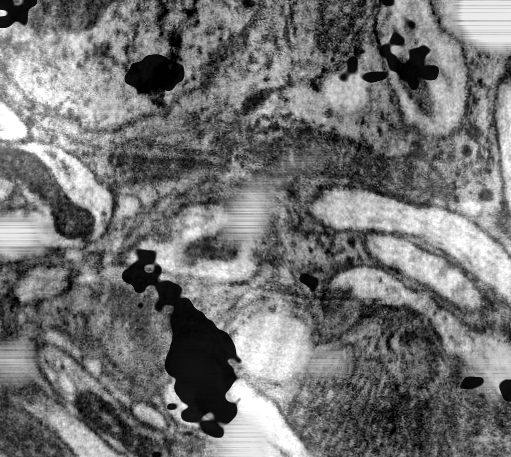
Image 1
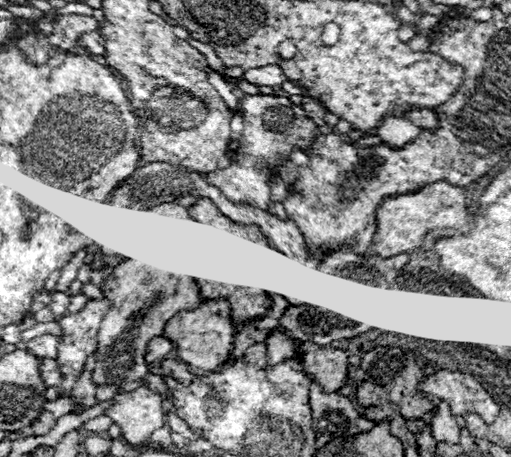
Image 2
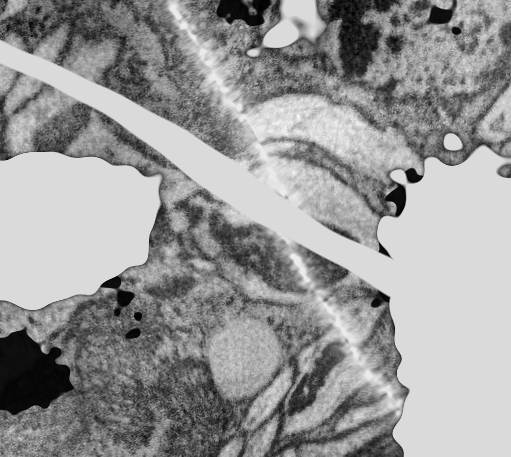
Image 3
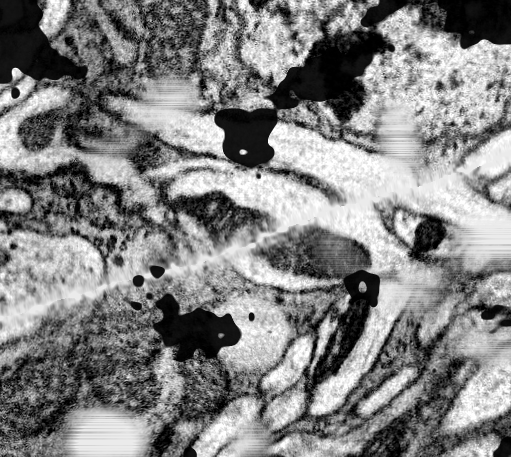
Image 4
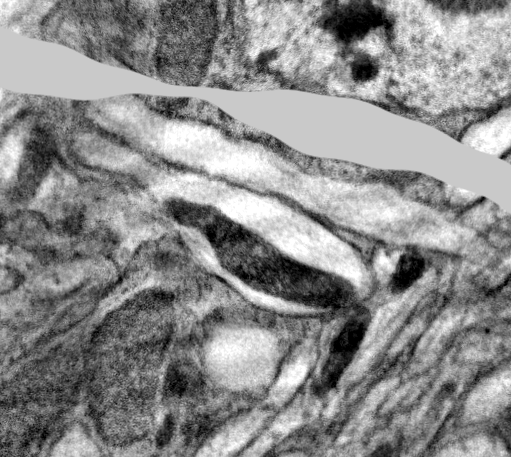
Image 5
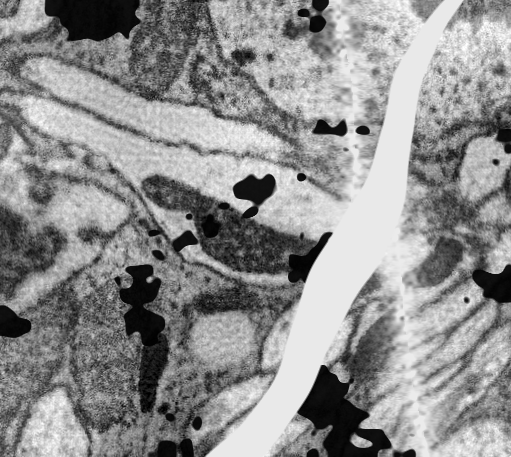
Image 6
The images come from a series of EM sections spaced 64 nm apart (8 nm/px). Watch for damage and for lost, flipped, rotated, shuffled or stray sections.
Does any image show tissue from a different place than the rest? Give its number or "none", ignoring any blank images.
2

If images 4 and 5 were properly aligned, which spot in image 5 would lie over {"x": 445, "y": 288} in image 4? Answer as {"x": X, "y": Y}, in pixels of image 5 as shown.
{"x": 440, "y": 313}

